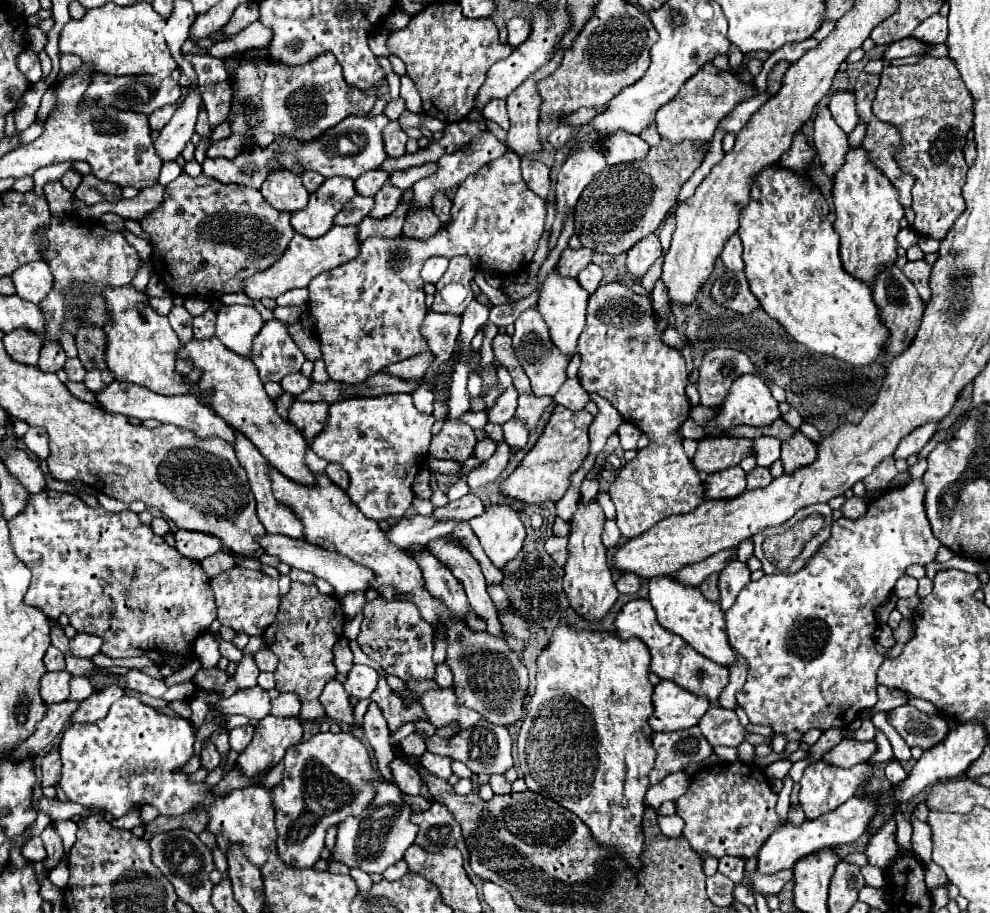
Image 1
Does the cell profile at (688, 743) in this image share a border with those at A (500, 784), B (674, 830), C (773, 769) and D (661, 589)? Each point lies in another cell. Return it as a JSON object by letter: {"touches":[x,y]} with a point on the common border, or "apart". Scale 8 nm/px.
{"A":"apart","B":"apart","C":"apart","D":"apart"}

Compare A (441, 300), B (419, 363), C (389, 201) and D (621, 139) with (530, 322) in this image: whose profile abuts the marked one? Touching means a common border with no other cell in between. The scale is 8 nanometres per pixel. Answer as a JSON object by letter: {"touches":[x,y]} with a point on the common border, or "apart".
{"A":"apart","B":"apart","C":"apart","D":"apart"}

